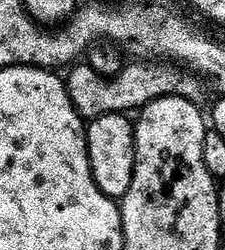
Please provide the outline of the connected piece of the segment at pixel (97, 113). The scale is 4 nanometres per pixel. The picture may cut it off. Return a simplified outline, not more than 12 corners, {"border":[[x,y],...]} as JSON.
{"border":[[137,60],[100,90],[93,70],[68,75],[90,119],[137,112],[174,93],[174,67]]}

